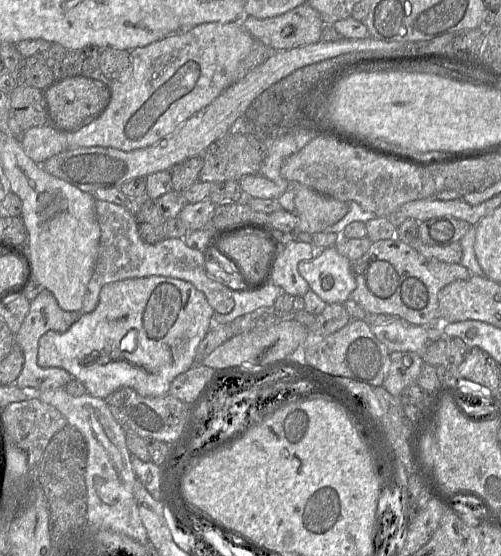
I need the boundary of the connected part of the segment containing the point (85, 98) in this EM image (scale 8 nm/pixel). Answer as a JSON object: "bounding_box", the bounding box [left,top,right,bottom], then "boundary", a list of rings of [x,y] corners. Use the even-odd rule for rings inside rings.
{"bounding_box":[47,77,110,128],"boundary":[[[83,77],[65,80],[47,92],[53,123],[66,128],[102,114],[110,97],[104,84]]]}

